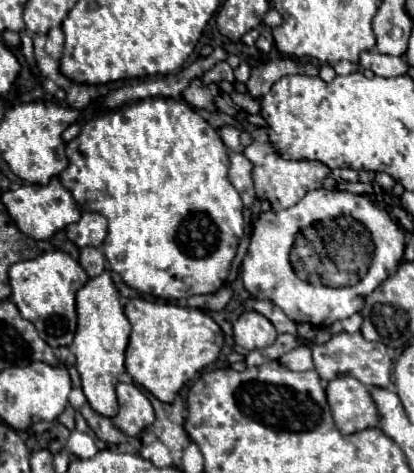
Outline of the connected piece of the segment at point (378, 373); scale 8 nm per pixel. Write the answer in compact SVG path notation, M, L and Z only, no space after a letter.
M346 331L336 333L330 341L322 343L322 345L312 345L310 349L312 349L314 365L316 365L314 369L316 369L316 373L320 375L322 381L332 381L332 379L336 379L340 375L352 375L352 377L356 377L360 383L364 383L368 387L388 387L390 385L390 376L393 369L393 358L390 353L396 352L396 350L391 350L386 345L382 345L382 343L366 341L360 331L358 333L346 333Z

